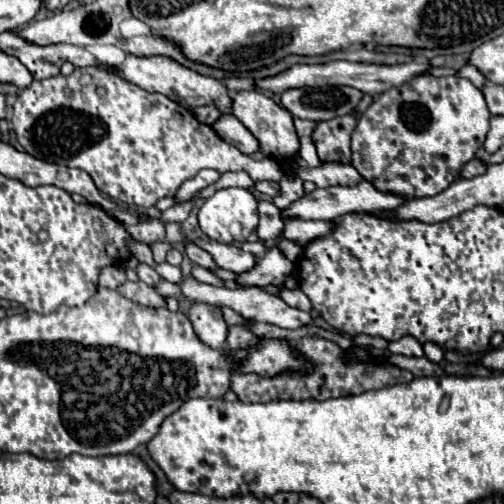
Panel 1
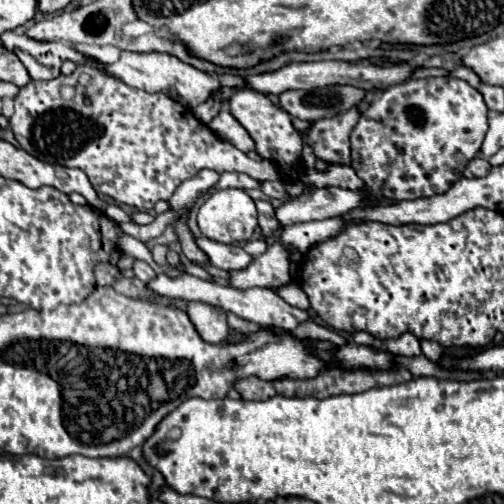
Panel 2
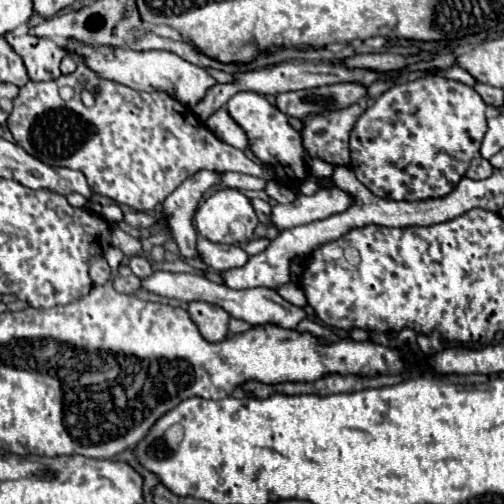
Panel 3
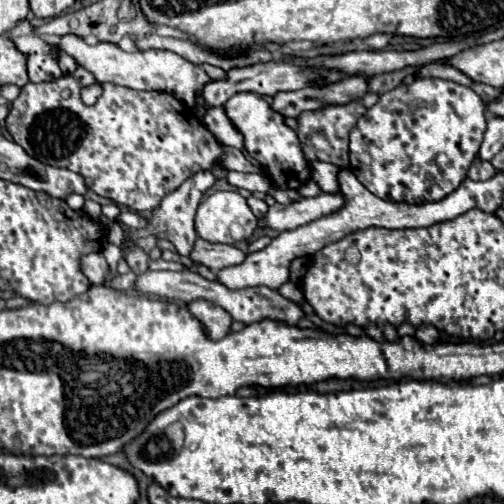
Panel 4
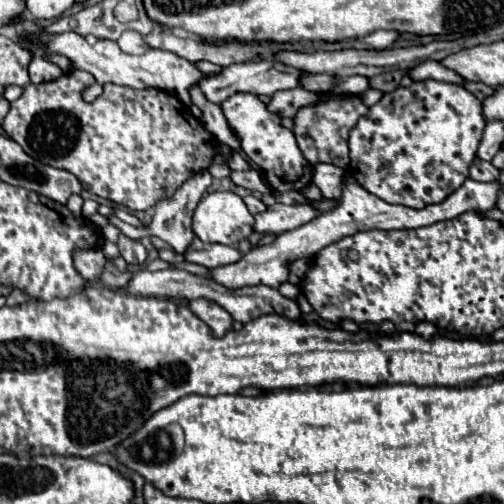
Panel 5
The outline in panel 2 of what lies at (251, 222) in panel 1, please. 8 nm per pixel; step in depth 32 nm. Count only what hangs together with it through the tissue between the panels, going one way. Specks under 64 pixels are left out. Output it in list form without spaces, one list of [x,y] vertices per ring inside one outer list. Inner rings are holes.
[[[238,188],[216,190],[210,198],[206,198],[206,202],[198,210],[198,228],[206,238],[210,238],[214,242],[224,242],[224,244],[248,242],[258,226],[256,216],[258,216],[258,212],[256,212],[254,200],[244,190],[238,190]],[[230,226],[234,226],[232,236],[230,236]]]

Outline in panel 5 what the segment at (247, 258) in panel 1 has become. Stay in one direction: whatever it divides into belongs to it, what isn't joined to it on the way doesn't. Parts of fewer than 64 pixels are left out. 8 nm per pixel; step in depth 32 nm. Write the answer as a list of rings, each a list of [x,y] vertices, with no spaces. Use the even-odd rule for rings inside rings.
[[[194,238],[192,244],[188,246],[188,252],[184,252],[186,262],[194,262],[206,268],[218,268],[224,264],[232,264],[240,260],[240,252],[234,246],[224,246],[224,244],[206,244],[200,238]]]

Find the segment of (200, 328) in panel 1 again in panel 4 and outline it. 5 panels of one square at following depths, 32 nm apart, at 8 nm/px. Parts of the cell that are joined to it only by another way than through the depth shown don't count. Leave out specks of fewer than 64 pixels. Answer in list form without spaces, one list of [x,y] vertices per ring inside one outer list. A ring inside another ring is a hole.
[[[192,300],[188,304],[188,310],[192,312],[194,318],[198,318],[204,324],[204,328],[212,340],[220,340],[230,332],[232,316],[218,304],[212,304],[208,300]]]

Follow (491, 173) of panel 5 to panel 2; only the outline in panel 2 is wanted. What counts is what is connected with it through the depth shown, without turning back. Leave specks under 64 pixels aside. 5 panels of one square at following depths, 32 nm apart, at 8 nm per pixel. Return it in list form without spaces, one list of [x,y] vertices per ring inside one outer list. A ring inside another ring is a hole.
[[[476,156],[470,164],[468,164],[468,168],[464,170],[464,176],[466,178],[480,178],[480,176],[486,176],[488,172],[490,172],[490,164],[488,164],[488,160],[486,158],[482,158],[482,156]]]

